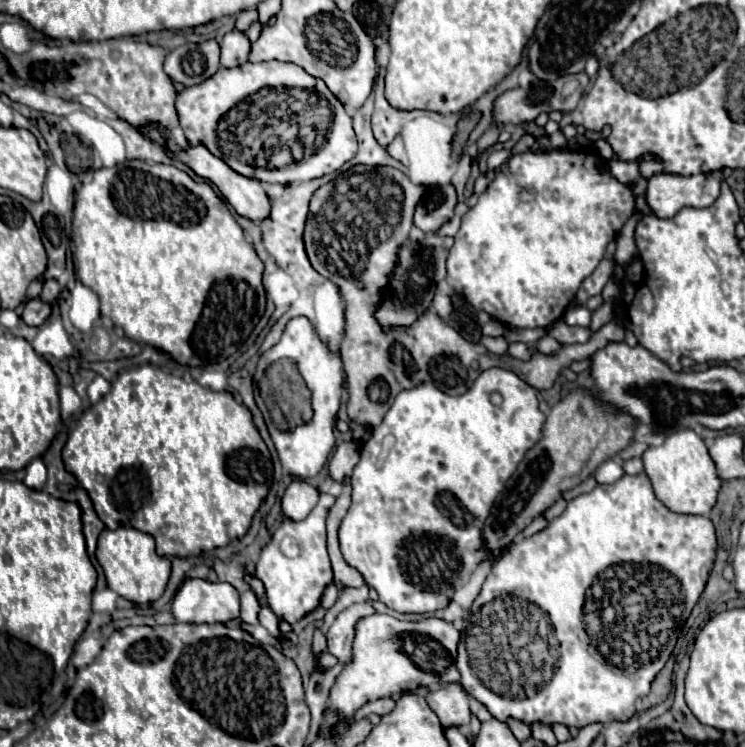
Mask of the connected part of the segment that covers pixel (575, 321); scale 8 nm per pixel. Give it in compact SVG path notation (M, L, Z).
M586 306L568 308L566 314L564 314L564 320L566 320L570 326L584 326L584 328L588 328L588 326L590 326L590 318L592 318L592 312L590 312Z

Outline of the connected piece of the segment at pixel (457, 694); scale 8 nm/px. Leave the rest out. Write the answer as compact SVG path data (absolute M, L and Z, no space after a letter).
M460 684L442 686L426 696L428 706L436 712L442 728L458 728L470 722L468 694Z

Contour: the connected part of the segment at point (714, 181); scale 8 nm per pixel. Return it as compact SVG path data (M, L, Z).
M722 172L708 176L656 174L648 180L646 202L658 218L674 218L680 208L708 208L720 194Z

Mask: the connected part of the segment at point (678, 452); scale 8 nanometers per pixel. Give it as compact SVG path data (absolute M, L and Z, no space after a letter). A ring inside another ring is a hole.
M678 430L670 434L662 446L652 446L642 454L644 472L652 480L654 494L672 512L708 516L716 504L722 480L716 474L714 460L708 454L704 440L694 430Z

